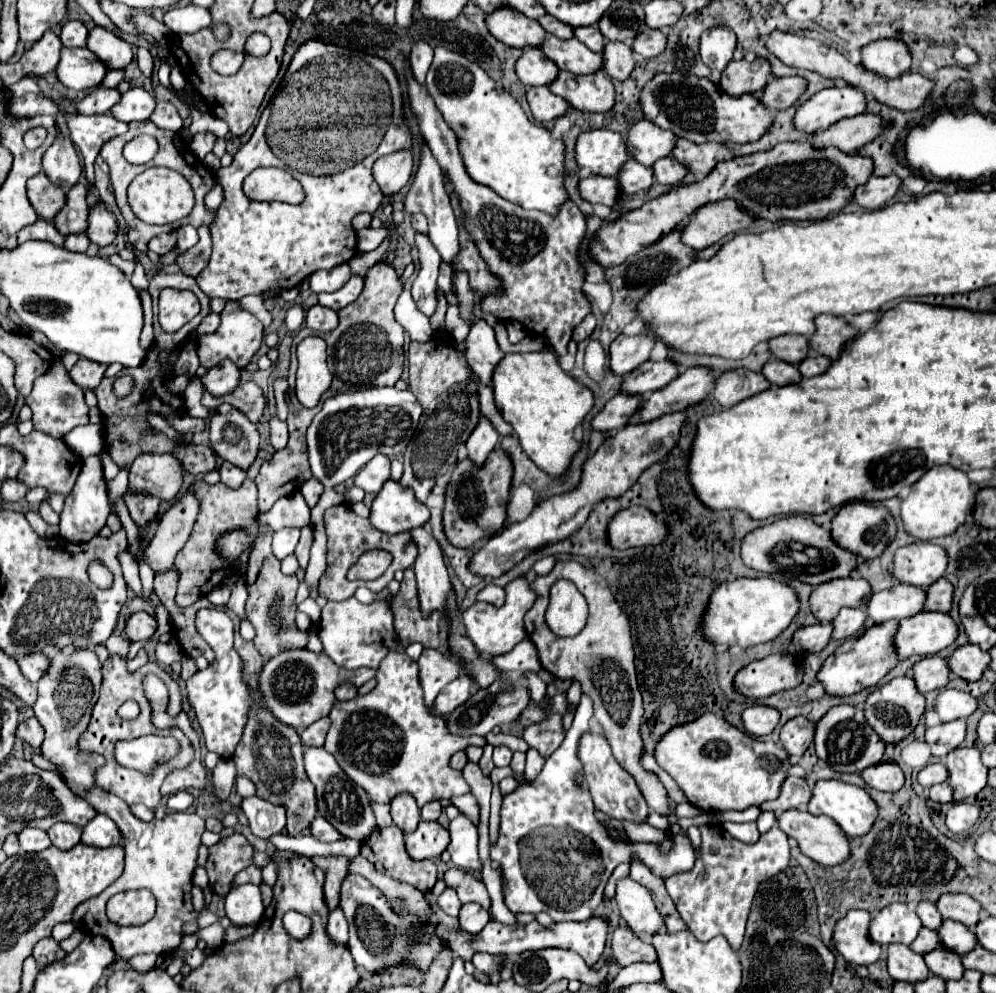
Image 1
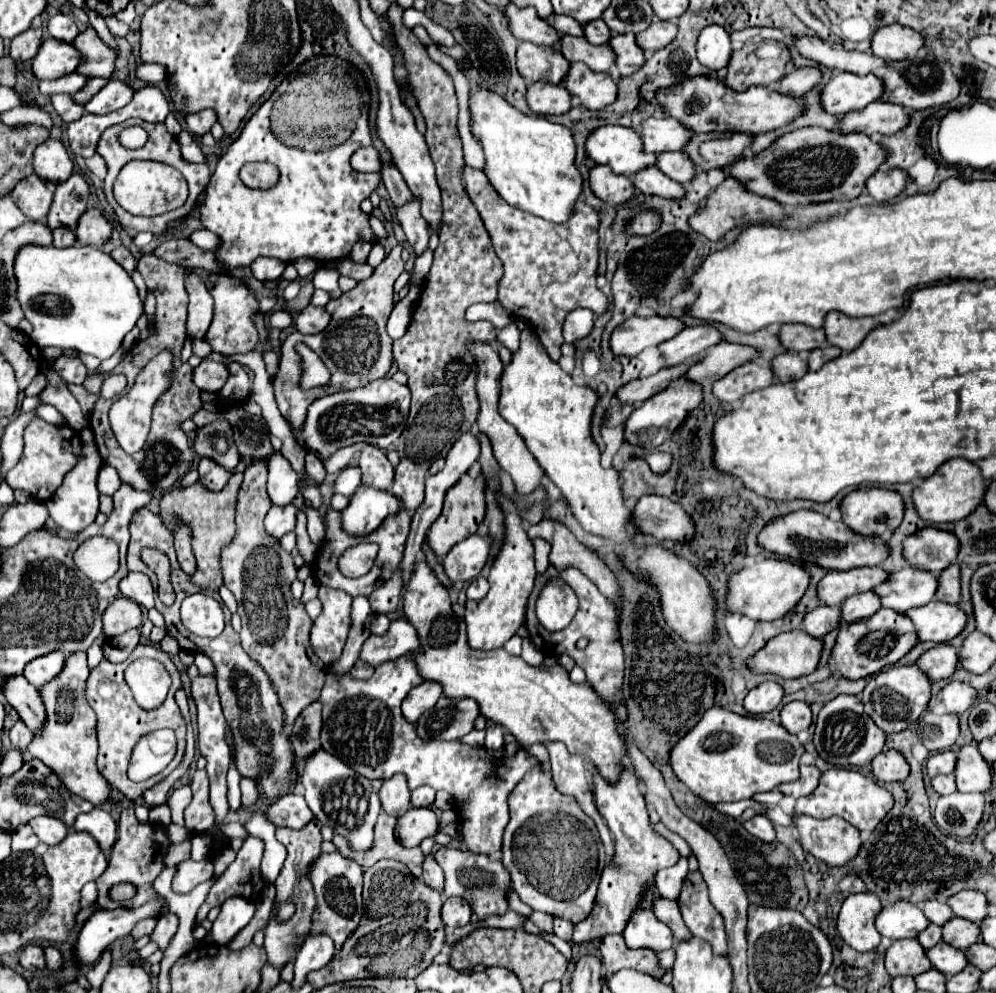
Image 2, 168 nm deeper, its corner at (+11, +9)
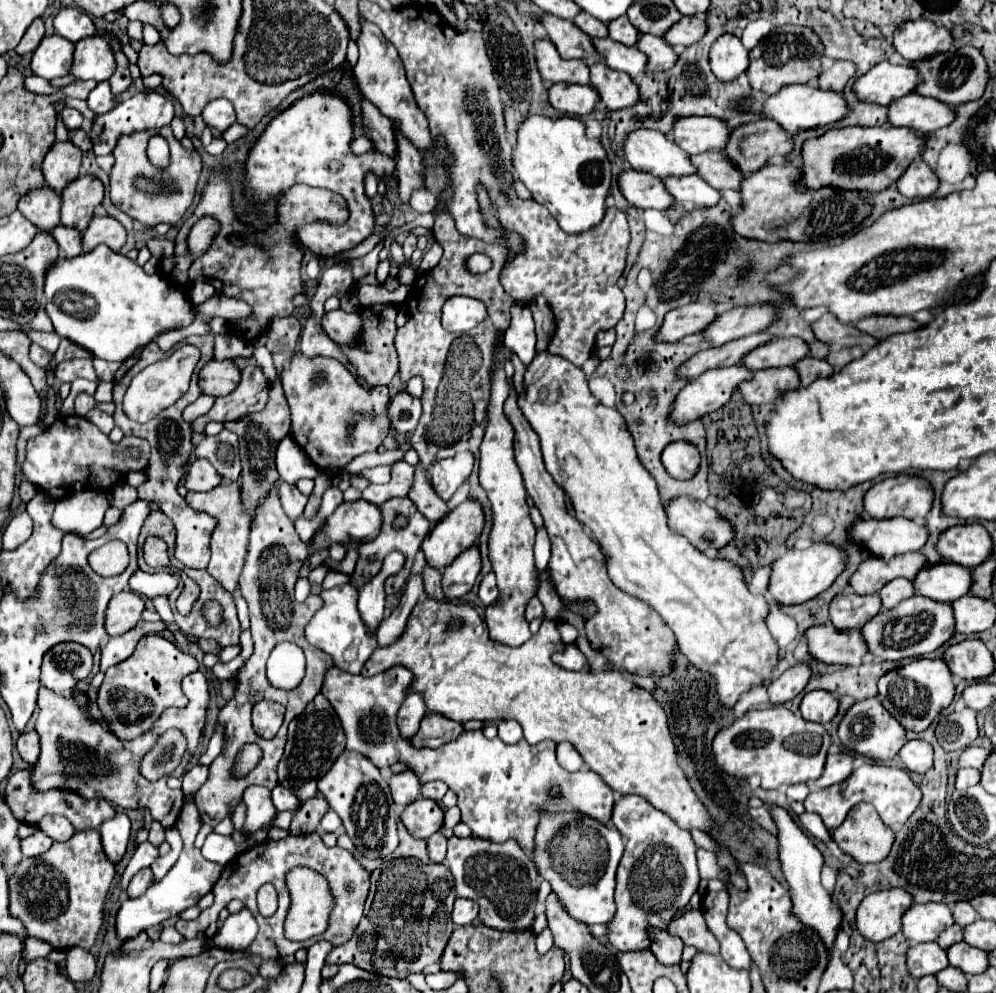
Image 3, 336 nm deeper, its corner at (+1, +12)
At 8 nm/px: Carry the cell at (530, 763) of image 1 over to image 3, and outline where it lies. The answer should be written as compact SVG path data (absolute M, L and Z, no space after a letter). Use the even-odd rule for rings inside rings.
M559 744L557 746L557 760L563 768L567 768L571 772L581 770L585 766L583 758L579 758L579 752L571 744Z

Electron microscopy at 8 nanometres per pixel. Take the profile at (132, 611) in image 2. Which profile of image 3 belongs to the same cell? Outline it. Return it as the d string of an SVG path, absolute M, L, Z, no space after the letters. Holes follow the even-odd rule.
M131 590L119 592L119 596L111 598L111 604L105 612L105 630L109 636L119 636L131 630L139 620L141 612L145 610L145 602L139 594Z

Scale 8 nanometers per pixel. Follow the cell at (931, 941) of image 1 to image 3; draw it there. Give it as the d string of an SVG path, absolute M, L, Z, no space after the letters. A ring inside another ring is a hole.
M953 924L951 928L947 928L947 930L939 936L937 944L939 944L943 950L947 950L947 948L951 948L951 944L961 942L961 940L963 940L963 928L961 928L959 924Z

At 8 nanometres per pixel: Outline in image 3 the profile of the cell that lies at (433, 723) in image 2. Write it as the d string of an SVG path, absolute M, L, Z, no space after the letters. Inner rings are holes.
M429 712L421 720L421 728L411 738L411 744L415 744L415 748L425 748L425 746L439 748L445 742L455 740L461 732L463 732L461 722L455 722L455 720L449 720L445 716L439 716L439 714Z

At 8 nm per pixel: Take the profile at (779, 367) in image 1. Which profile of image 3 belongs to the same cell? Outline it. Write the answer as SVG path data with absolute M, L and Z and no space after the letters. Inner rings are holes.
M809 356L803 358L799 364L795 364L795 368L799 370L801 386L809 386L817 378L827 378L835 372L827 360L817 360L817 358L809 358Z

